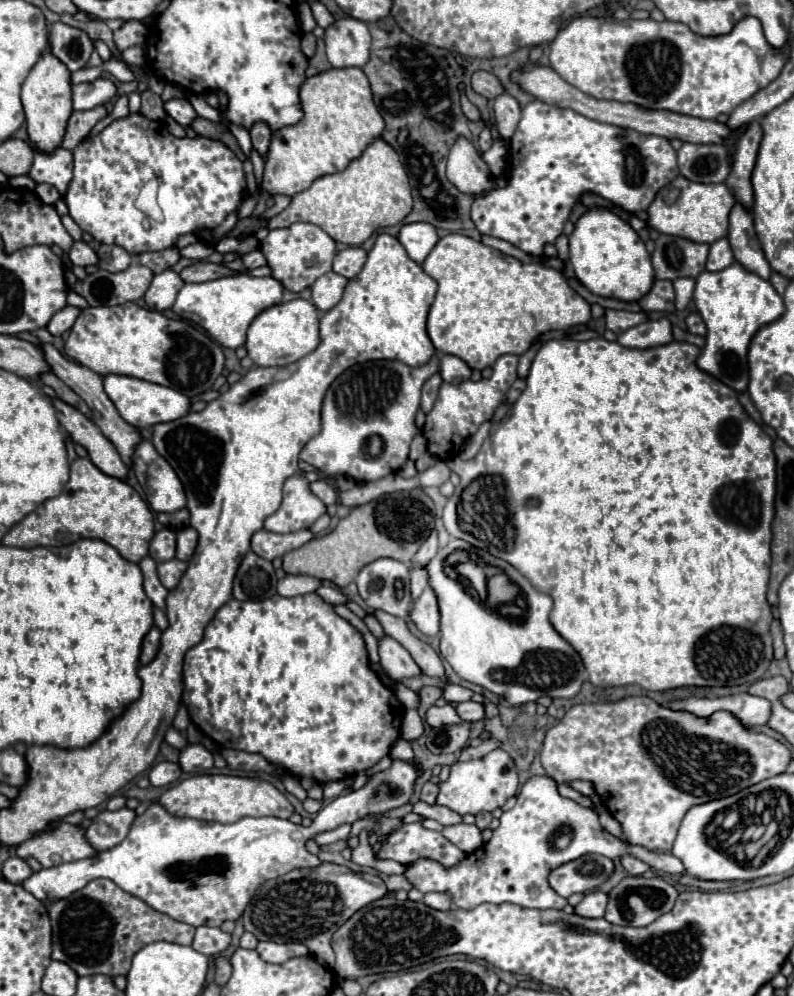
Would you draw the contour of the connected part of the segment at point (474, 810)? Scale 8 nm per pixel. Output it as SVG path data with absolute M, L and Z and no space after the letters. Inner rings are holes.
M495 748L493 752L489 752L487 756L483 756L479 760L451 764L449 780L441 784L437 804L447 806L461 816L463 814L479 814L483 810L493 812L495 808L501 808L507 798L517 794L517 786L519 786L519 778L517 778L517 770L515 770L511 756L505 750Z

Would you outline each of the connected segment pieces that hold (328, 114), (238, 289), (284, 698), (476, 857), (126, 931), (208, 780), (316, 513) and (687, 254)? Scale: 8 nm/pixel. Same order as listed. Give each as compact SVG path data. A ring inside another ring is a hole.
M331 68L307 78L301 86L301 104L305 112L303 120L277 130L271 138L263 190L273 196L293 196L295 192L307 190L319 176L345 170L385 130L385 122L373 102L369 80L361 68Z
M237 274L201 284L185 284L175 298L173 312L205 328L221 346L235 350L245 344L245 334L253 318L265 308L279 304L281 294L283 294L283 286L271 276L255 278L249 274Z
M315 592L303 594L303 596L293 596L293 598L283 598L275 594L273 598L267 598L263 602L239 602L231 598L211 620L211 624L205 630L203 642L193 646L187 652L185 658L185 692L183 692L183 702L189 710L189 716L193 724L203 730L207 736L211 736L219 746L223 748L239 748L245 752L257 752L263 754L269 762L281 764L291 772L293 776L311 776L319 784L329 782L329 780L343 780L347 776L353 776L357 772L367 770L369 766L375 766L383 756L389 754L391 746L395 744L403 720L403 706L395 698L393 690L383 686L383 682L377 678L377 674L369 668L367 664L367 650L363 636L341 616L335 614L333 606L323 602L321 596Z
M549 776L529 778L519 794L517 804L503 812L501 824L493 830L489 842L479 850L467 854L459 864L445 868L437 860L419 858L413 864L405 864L405 878L409 884L421 892L451 892L453 902L459 908L475 908L483 902L511 902L525 908L565 908L567 898L559 896L547 882L551 870L567 864L583 854L601 854L607 858L633 856L647 862L653 870L663 870L669 874L683 874L683 864L673 854L651 852L643 846L629 844L609 832L599 824L597 812L579 806L577 802L563 798L557 792L557 782Z
M93 880L83 890L69 898L53 902L49 908L53 924L53 960L69 964L77 976L105 974L125 976L131 968L133 956L147 944L165 940L189 946L195 936L195 928L169 918L167 914L155 912L137 896L121 890L113 880Z
M199 774L177 782L173 788L163 792L159 804L173 816L215 820L221 824L237 822L245 816L277 816L289 818L293 806L289 800L267 780L245 778L245 776L225 776L225 774Z
M297 472L283 484L283 502L279 510L265 520L265 528L277 534L311 528L325 510L325 504L311 492L305 474Z
M661 234L651 254L655 278L675 280L681 276L697 278L705 270L709 244L697 244L679 236Z

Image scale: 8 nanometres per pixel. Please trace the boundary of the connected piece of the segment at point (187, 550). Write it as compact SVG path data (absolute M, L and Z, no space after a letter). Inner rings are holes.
M187 526L177 532L177 558L179 560L189 560L197 548L197 530Z

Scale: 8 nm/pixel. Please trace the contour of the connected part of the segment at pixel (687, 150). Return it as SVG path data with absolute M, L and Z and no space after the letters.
M689 144L677 152L679 172L693 182L725 182L731 172L727 148L723 144Z

